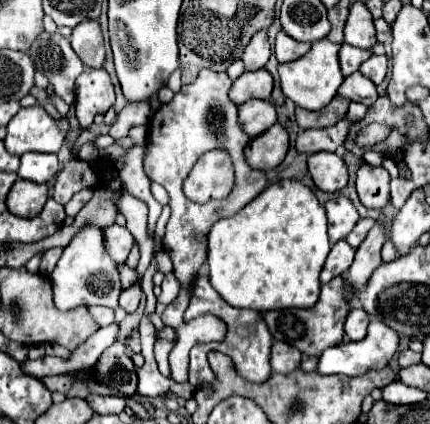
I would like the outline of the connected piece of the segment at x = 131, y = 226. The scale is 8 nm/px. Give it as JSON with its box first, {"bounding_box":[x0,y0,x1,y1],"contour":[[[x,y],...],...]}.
{"bounding_box":[117,195,155,273],"contour":[[[123,195],[119,199],[117,207],[127,219],[127,229],[135,235],[135,239],[139,243],[141,259],[137,265],[137,273],[143,273],[143,271],[147,271],[147,267],[153,259],[153,251],[155,251],[155,239],[147,231],[147,205],[143,201],[135,199],[133,195]]]}

